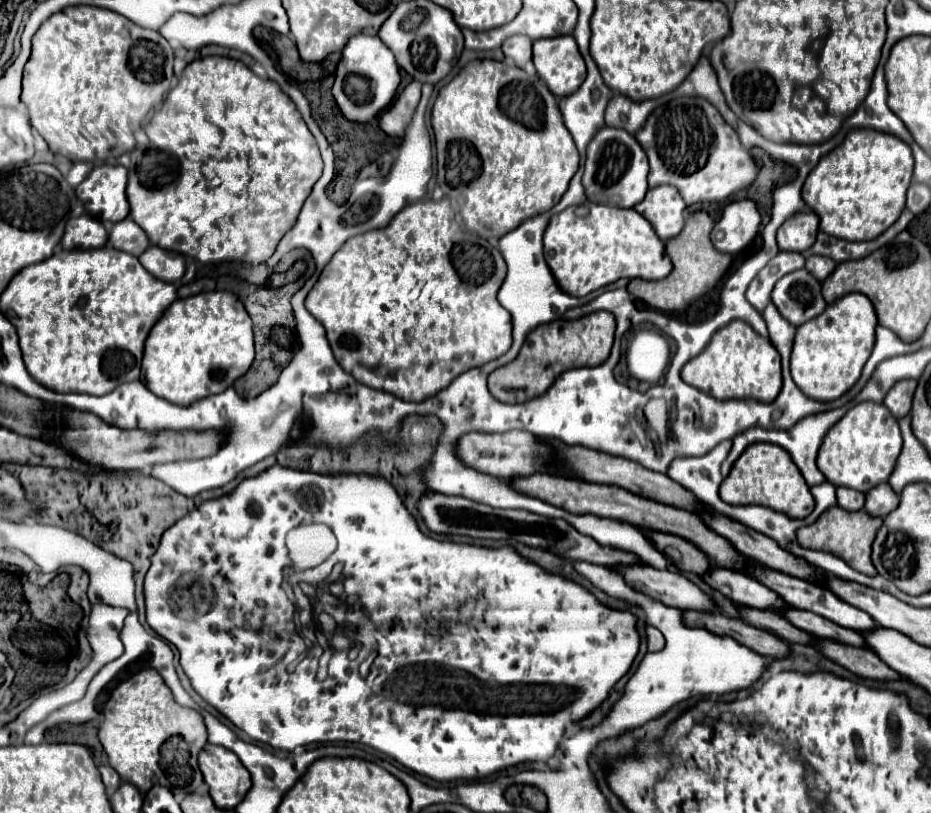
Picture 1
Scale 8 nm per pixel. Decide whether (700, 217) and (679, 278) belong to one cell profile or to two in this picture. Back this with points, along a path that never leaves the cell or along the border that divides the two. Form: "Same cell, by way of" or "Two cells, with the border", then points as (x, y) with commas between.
Same cell, by way of (682, 246)

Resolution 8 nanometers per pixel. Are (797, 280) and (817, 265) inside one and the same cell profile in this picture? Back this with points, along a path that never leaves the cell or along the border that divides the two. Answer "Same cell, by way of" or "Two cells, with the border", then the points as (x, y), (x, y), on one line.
Two cells, with the border (805, 268), (808, 270), (808, 273), (810, 275), (813, 275), (813, 278), (816, 278), (818, 279), (818, 281), (821, 282)

